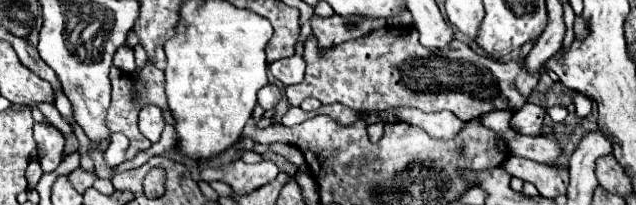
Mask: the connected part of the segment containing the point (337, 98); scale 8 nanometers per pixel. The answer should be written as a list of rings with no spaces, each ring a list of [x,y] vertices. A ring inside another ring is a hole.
[[[413,25],[381,27],[357,41],[345,41],[331,49],[319,49],[317,39],[309,37],[305,43],[305,63],[305,79],[285,91],[293,107],[299,107],[307,97],[315,97],[323,105],[343,103],[357,113],[389,111],[395,107],[415,107],[425,113],[449,109],[463,121],[499,109],[519,111],[541,75],[527,73],[519,57],[511,61],[481,57],[457,39],[443,49],[431,51],[419,43]],[[513,89],[519,93],[519,101],[511,101],[509,91]]]

